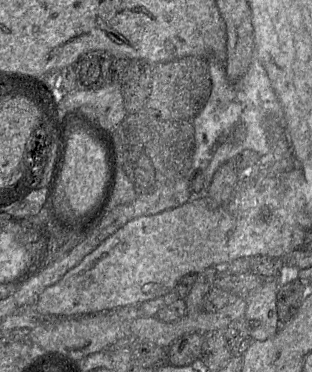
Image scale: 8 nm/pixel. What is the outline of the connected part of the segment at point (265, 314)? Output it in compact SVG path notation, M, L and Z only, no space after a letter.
M277 279L265 280L257 292L245 298L245 318L251 324L251 337L254 341L268 340L280 328L276 307L279 288Z

